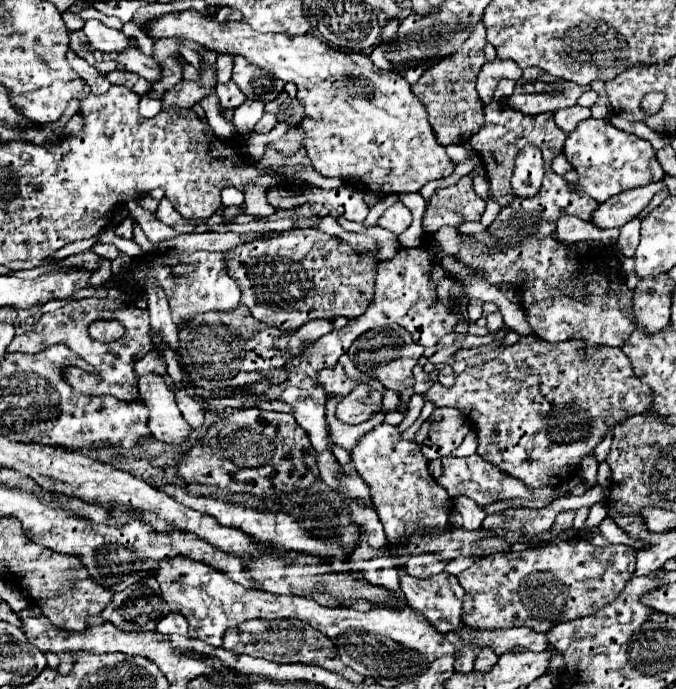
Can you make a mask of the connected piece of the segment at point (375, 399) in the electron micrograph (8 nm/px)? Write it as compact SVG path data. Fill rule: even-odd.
M358 385L336 409L336 417L344 423L358 425L382 411L382 393L370 385Z

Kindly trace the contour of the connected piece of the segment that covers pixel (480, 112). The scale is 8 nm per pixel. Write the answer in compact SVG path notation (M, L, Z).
M478 23L470 39L464 41L462 45L464 49L460 53L438 61L420 77L418 83L412 85L412 91L426 107L428 121L434 129L438 143L442 145L450 143L466 145L468 139L484 125L484 105L476 93L476 77L478 71L482 69L482 63L486 63L484 45L486 45L486 29L484 23Z

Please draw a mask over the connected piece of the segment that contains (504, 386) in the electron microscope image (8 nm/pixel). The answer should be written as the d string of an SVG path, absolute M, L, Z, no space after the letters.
M522 337L496 359L466 367L452 387L434 383L424 393L424 399L436 407L460 409L478 431L478 455L526 487L538 489L558 487L570 481L582 457L594 451L614 425L650 409L652 391L634 375L630 363L626 363L626 355L618 347L590 345L584 341L548 343L536 337Z

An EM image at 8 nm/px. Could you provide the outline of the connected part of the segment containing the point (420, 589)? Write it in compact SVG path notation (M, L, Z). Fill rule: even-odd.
M400 567L400 585L402 591L406 593L406 601L410 607L414 607L414 611L418 611L426 621L434 623L434 627L438 627L438 631L442 631L444 635L454 631L456 627L460 627L462 619L460 619L460 611L462 611L462 599L464 599L464 589L460 587L458 579L454 575L448 573L438 573L430 579L414 579L410 575L406 575L406 571Z

